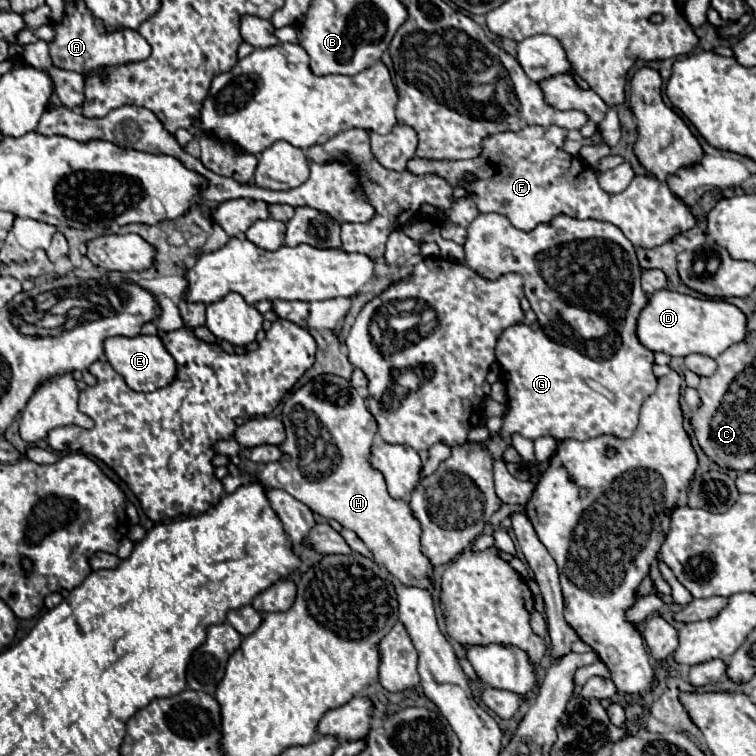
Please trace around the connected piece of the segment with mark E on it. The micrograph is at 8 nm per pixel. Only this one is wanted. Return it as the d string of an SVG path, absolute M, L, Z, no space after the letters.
M112 336L104 340L104 356L110 362L110 366L126 380L126 384L136 392L152 392L166 384L170 384L176 378L176 362L164 348L162 340L158 336Z

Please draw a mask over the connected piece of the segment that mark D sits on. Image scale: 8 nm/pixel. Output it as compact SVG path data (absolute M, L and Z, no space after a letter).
M658 290L650 296L650 304L638 318L638 338L652 352L666 352L670 356L704 354L716 358L746 338L746 324L746 314L726 300L702 300L672 290Z

